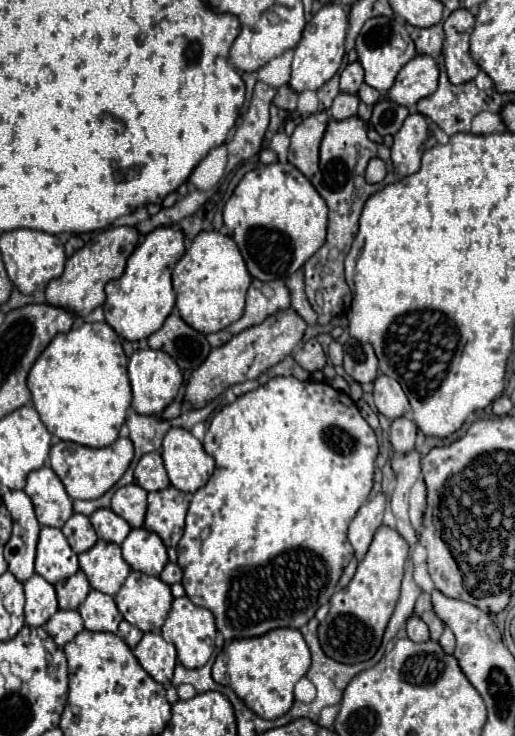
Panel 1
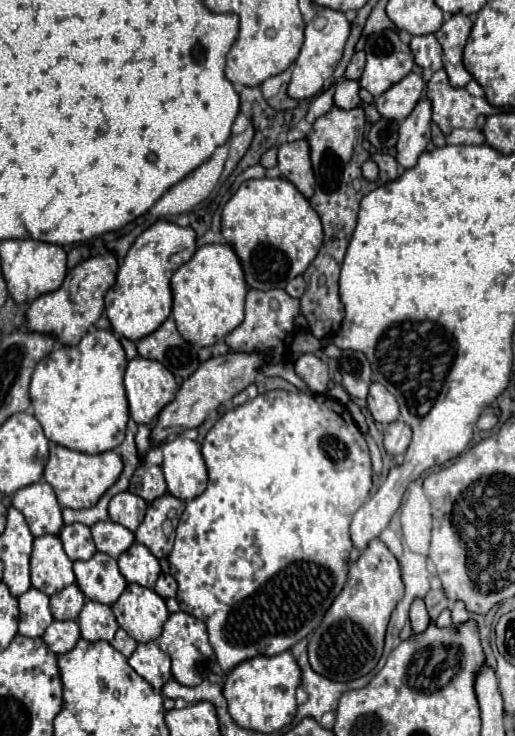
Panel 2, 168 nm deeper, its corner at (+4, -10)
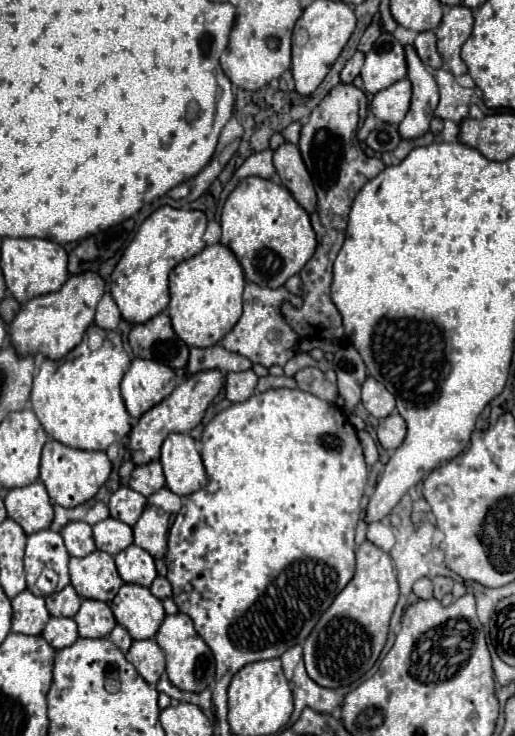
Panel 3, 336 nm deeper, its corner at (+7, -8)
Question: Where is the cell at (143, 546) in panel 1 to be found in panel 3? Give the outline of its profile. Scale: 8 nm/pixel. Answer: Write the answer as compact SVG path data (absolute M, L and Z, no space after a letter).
M130 544L126 550L122 550L114 558L118 574L124 582L150 586L156 578L156 566L154 558L140 546Z

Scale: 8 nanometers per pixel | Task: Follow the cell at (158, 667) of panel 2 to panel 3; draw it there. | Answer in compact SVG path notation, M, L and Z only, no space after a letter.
M154 638L132 642L132 648L126 652L126 660L132 662L132 666L150 686L156 686L158 678L166 670L164 652L160 650Z

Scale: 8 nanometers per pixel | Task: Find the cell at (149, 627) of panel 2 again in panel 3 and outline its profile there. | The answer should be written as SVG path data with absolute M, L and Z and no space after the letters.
M122 584L116 598L110 602L116 622L126 628L132 640L154 638L166 618L162 602L152 592L138 584Z

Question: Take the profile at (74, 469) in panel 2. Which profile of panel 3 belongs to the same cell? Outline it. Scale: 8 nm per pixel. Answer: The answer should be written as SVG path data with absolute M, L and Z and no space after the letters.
M48 440L44 444L40 480L44 482L54 504L60 504L64 508L74 508L76 504L88 502L92 496L96 496L100 486L108 480L110 472L112 472L112 462L108 460L106 452L76 450L76 448L64 446L56 440Z

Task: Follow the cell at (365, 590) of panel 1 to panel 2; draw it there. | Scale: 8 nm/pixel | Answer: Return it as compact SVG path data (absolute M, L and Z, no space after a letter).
M375 538L361 552L359 560L351 564L345 588L335 598L335 602L323 616L323 622L311 636L311 668L333 682L349 682L369 674L381 658L385 630L399 598L403 598L399 562L387 550L387 546L379 538Z

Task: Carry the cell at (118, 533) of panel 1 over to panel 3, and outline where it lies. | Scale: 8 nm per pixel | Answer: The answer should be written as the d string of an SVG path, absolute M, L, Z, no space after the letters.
M106 518L92 526L96 548L102 552L108 552L110 556L116 556L124 548L132 544L132 528L116 518Z

